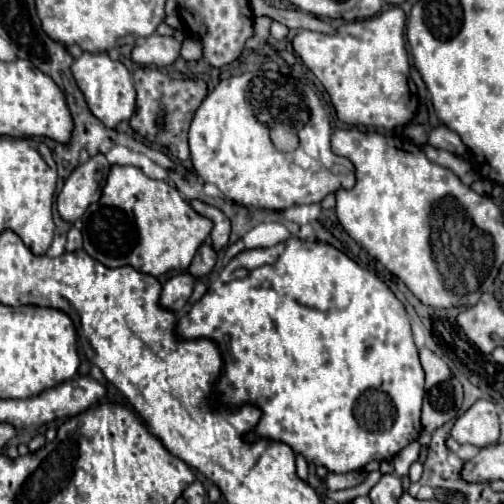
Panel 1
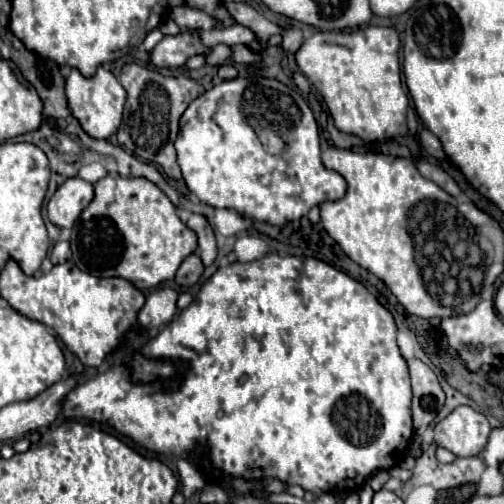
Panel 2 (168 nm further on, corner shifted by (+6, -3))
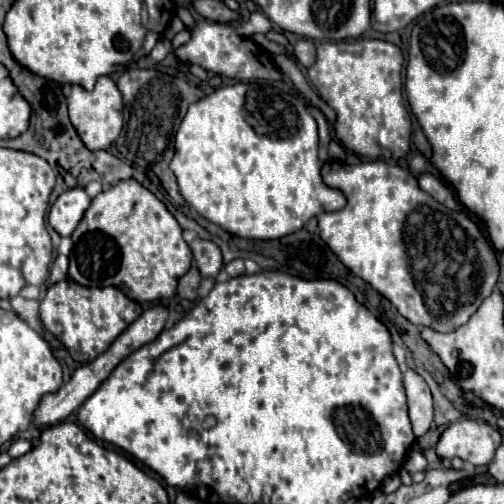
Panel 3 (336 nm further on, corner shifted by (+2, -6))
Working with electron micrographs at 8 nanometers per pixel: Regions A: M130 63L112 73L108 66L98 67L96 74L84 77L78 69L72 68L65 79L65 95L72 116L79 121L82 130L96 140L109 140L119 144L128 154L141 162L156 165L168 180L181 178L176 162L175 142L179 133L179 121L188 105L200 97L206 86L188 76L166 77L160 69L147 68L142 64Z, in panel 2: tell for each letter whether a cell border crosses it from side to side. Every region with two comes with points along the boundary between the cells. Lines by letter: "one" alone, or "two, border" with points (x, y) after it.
A: two, border (117, 75), (117, 81), (125, 90), (126, 98), (122, 107), (122, 119), (113, 138)

